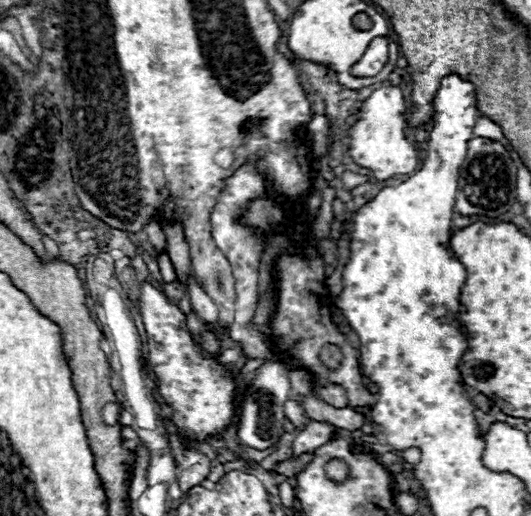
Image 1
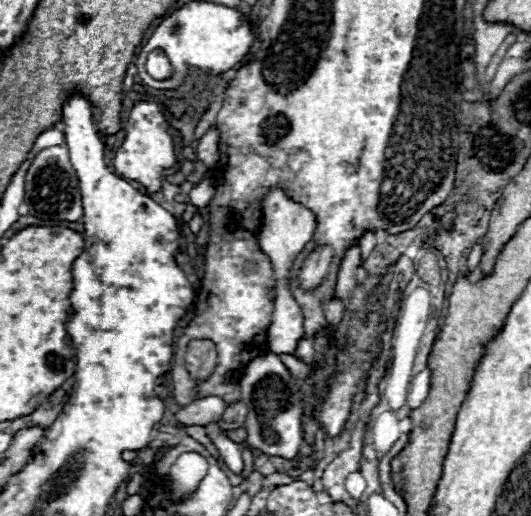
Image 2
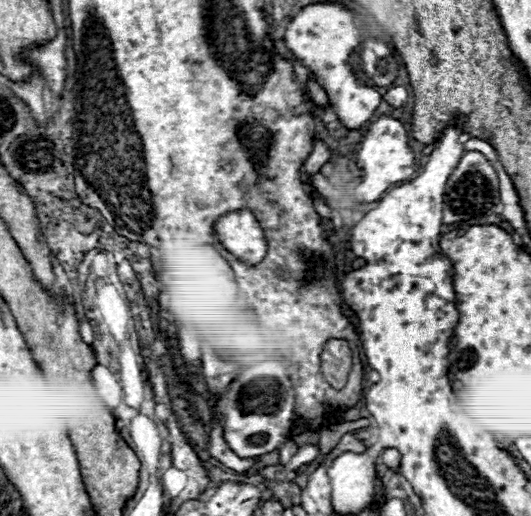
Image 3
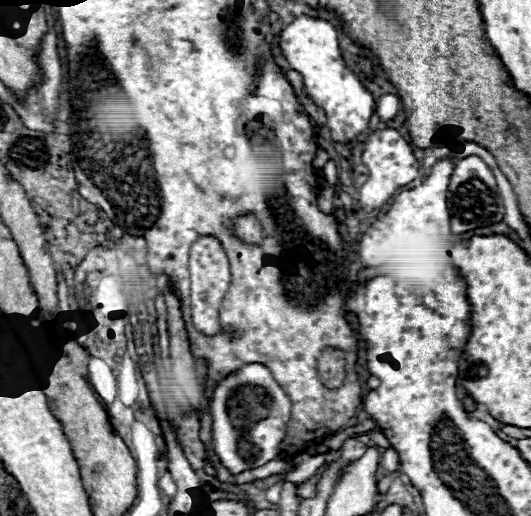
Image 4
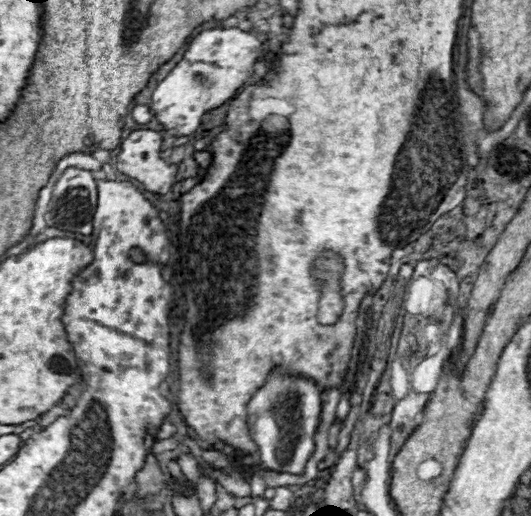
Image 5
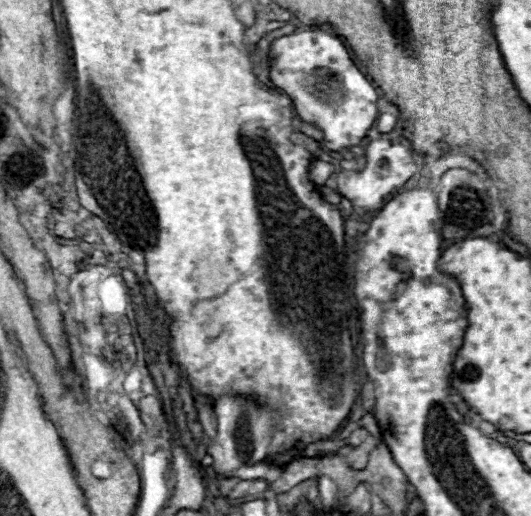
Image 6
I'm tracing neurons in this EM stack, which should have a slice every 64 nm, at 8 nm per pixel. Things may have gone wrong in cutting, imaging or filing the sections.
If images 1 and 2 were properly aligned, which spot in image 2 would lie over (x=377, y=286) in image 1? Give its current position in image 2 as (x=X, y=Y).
(x=154, y=283)

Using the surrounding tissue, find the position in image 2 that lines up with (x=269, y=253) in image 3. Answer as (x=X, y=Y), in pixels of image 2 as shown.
(x=261, y=245)

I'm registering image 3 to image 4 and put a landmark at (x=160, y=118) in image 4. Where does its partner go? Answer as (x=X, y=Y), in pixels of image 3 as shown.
(x=153, y=127)

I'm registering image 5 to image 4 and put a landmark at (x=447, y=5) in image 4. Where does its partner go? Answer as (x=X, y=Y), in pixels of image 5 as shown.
(x=77, y=15)

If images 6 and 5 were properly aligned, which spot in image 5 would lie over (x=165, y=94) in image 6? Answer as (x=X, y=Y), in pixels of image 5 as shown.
(x=369, y=98)

